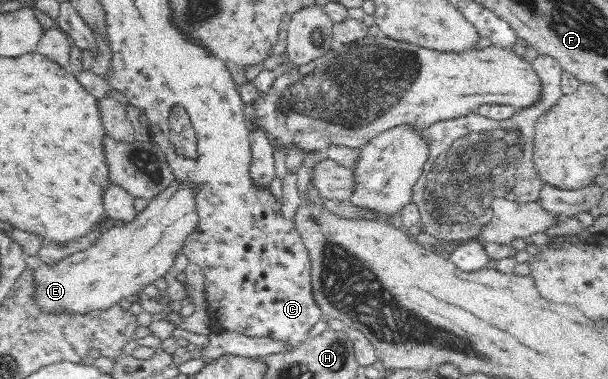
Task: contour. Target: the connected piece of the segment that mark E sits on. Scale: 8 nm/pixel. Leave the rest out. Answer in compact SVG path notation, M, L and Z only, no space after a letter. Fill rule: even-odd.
M174 181L170 189L152 199L148 207L136 215L136 221L107 227L88 249L74 252L58 263L38 265L31 271L35 283L35 304L48 315L86 315L113 309L114 305L119 305L124 299L136 300L142 289L151 288L156 279L168 272L176 256L182 252L186 236L196 227L194 192L193 185Z

